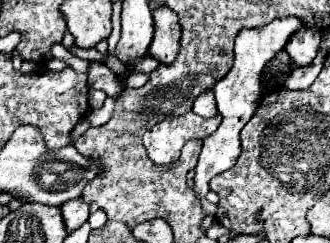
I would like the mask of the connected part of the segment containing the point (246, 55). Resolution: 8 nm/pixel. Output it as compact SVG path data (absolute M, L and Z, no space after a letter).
M290 16L290 18L274 20L274 22L260 26L260 28L250 28L250 30L238 32L236 44L234 44L234 54L236 54L234 66L232 66L230 74L226 74L214 88L214 96L216 96L218 112L222 114L222 122L214 134L204 138L204 146L202 146L198 166L196 166L196 176L194 176L194 192L198 198L204 198L207 195L208 190L210 190L208 188L210 178L228 170L238 160L238 156L242 152L240 130L254 116L254 112L262 100L260 72L266 66L266 60L270 60L270 56L274 56L274 52L280 52L286 46L290 34L298 28L300 28L298 20L294 20Z

